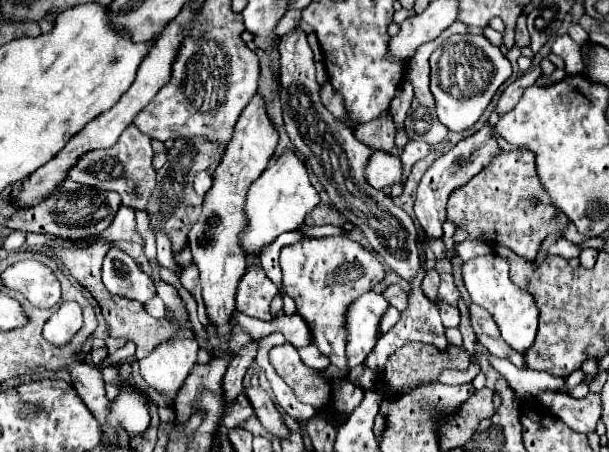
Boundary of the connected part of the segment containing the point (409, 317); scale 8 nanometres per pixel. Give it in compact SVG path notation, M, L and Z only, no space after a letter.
M421 248L421 276L417 276L417 280L411 280L409 286L411 286L411 294L409 294L409 308L401 312L401 318L399 322L385 334L381 336L381 340L375 344L375 348L369 352L367 360L365 360L365 366L369 366L371 370L375 370L377 374L383 372L383 366L389 358L389 354L393 354L395 350L399 350L399 346L405 346L407 342L423 342L423 344L433 344L437 348L445 348L447 346L447 340L445 340L445 328L441 324L441 318L439 318L439 310L423 296L421 292L421 280L425 276L425 252Z

